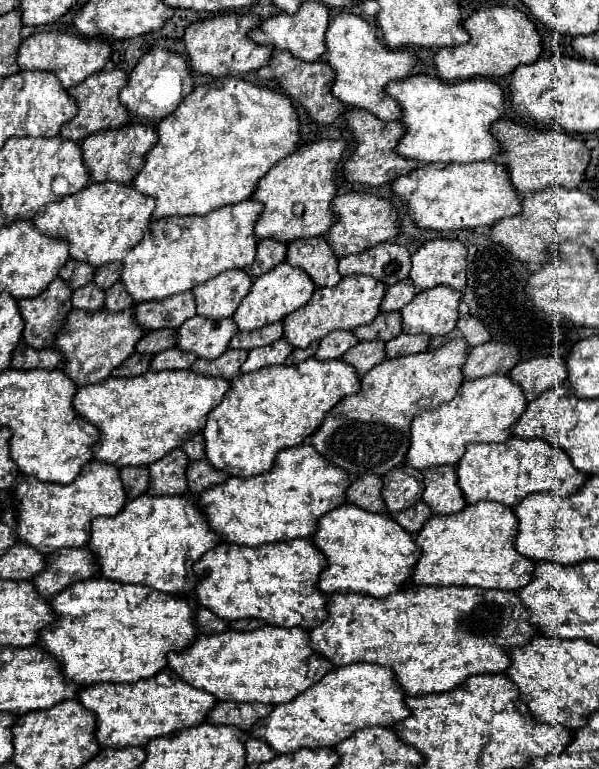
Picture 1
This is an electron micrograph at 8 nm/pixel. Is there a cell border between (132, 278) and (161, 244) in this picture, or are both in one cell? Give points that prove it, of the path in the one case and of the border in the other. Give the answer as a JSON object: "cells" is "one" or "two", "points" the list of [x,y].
{"cells":"one","points":[[153,265]]}

